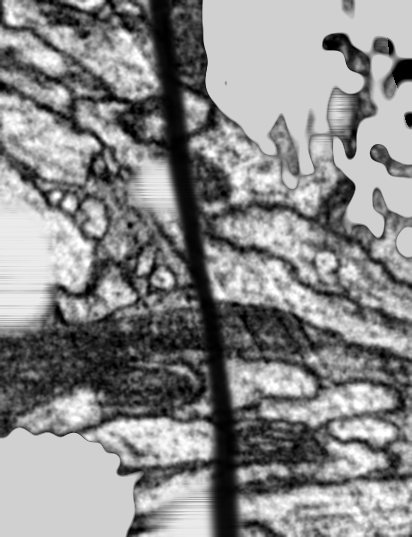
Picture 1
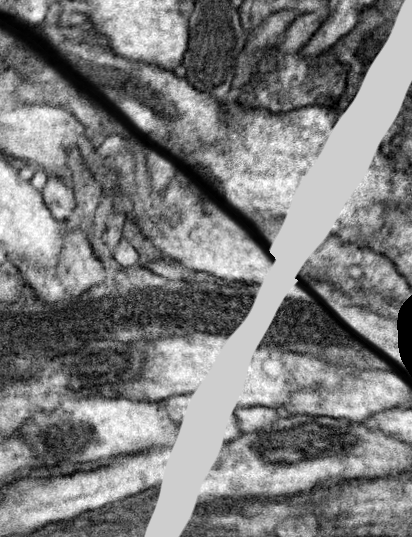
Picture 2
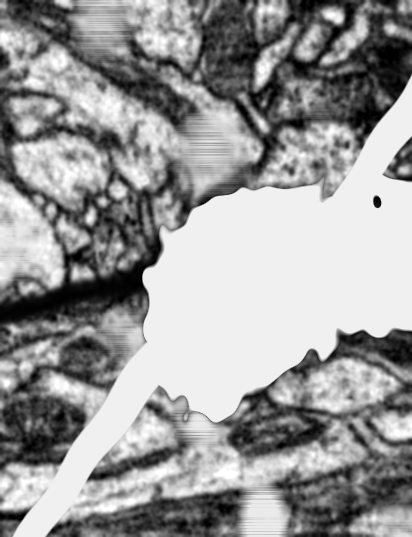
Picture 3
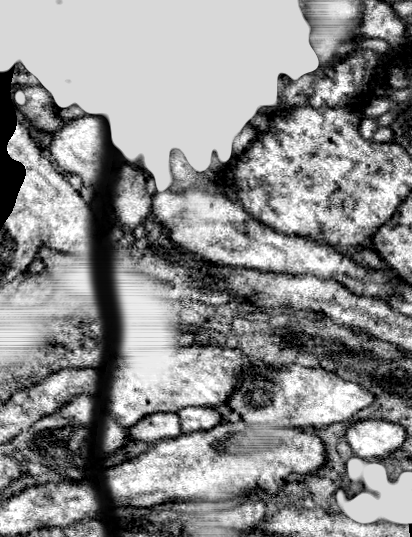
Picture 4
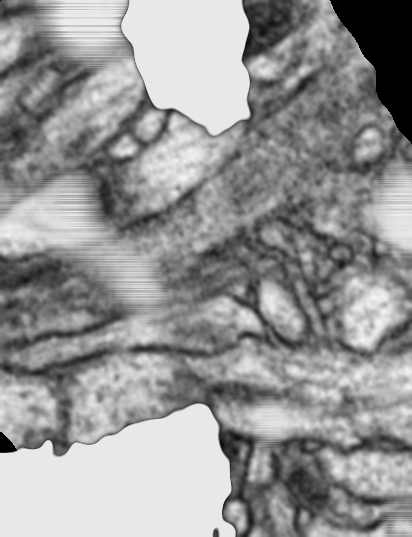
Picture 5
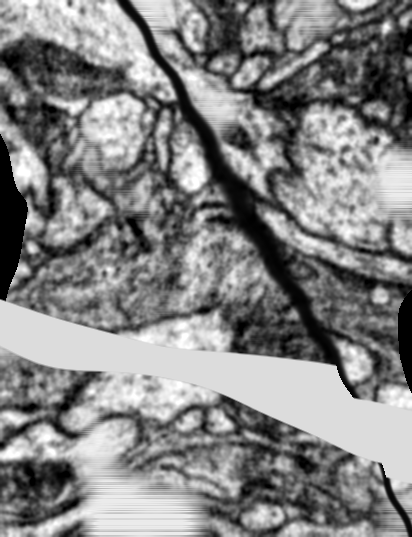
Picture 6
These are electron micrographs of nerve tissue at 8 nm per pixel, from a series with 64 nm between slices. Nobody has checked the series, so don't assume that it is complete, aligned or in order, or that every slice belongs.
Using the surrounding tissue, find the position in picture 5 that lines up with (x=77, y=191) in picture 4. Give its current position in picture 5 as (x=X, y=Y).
(x=389, y=246)

